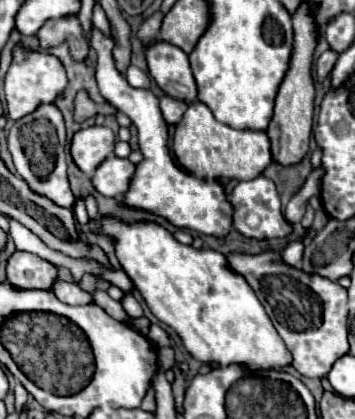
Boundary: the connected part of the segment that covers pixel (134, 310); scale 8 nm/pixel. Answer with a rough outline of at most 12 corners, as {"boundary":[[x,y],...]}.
{"boundary":[[130,293],[121,304],[130,319],[142,317],[142,305]]}

